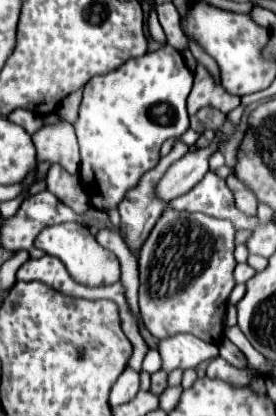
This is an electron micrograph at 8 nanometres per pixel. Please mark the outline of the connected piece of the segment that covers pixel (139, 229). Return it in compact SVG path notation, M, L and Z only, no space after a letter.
M179 141L179 143L171 149L171 153L165 155L165 157L159 161L159 165L157 165L155 169L147 171L147 173L141 177L139 185L137 185L135 189L131 189L131 191L127 193L127 197L121 201L121 205L119 205L119 213L121 213L121 231L123 231L123 237L125 237L125 243L127 243L129 249L133 251L133 255L137 255L137 251L139 251L141 245L143 245L143 241L149 237L151 229L155 227L155 221L159 221L159 217L161 217L163 211L167 209L167 203L155 195L157 183L161 181L163 173L167 173L167 169L169 169L177 159L181 159L187 151L189 151L189 147L187 147L183 141Z

